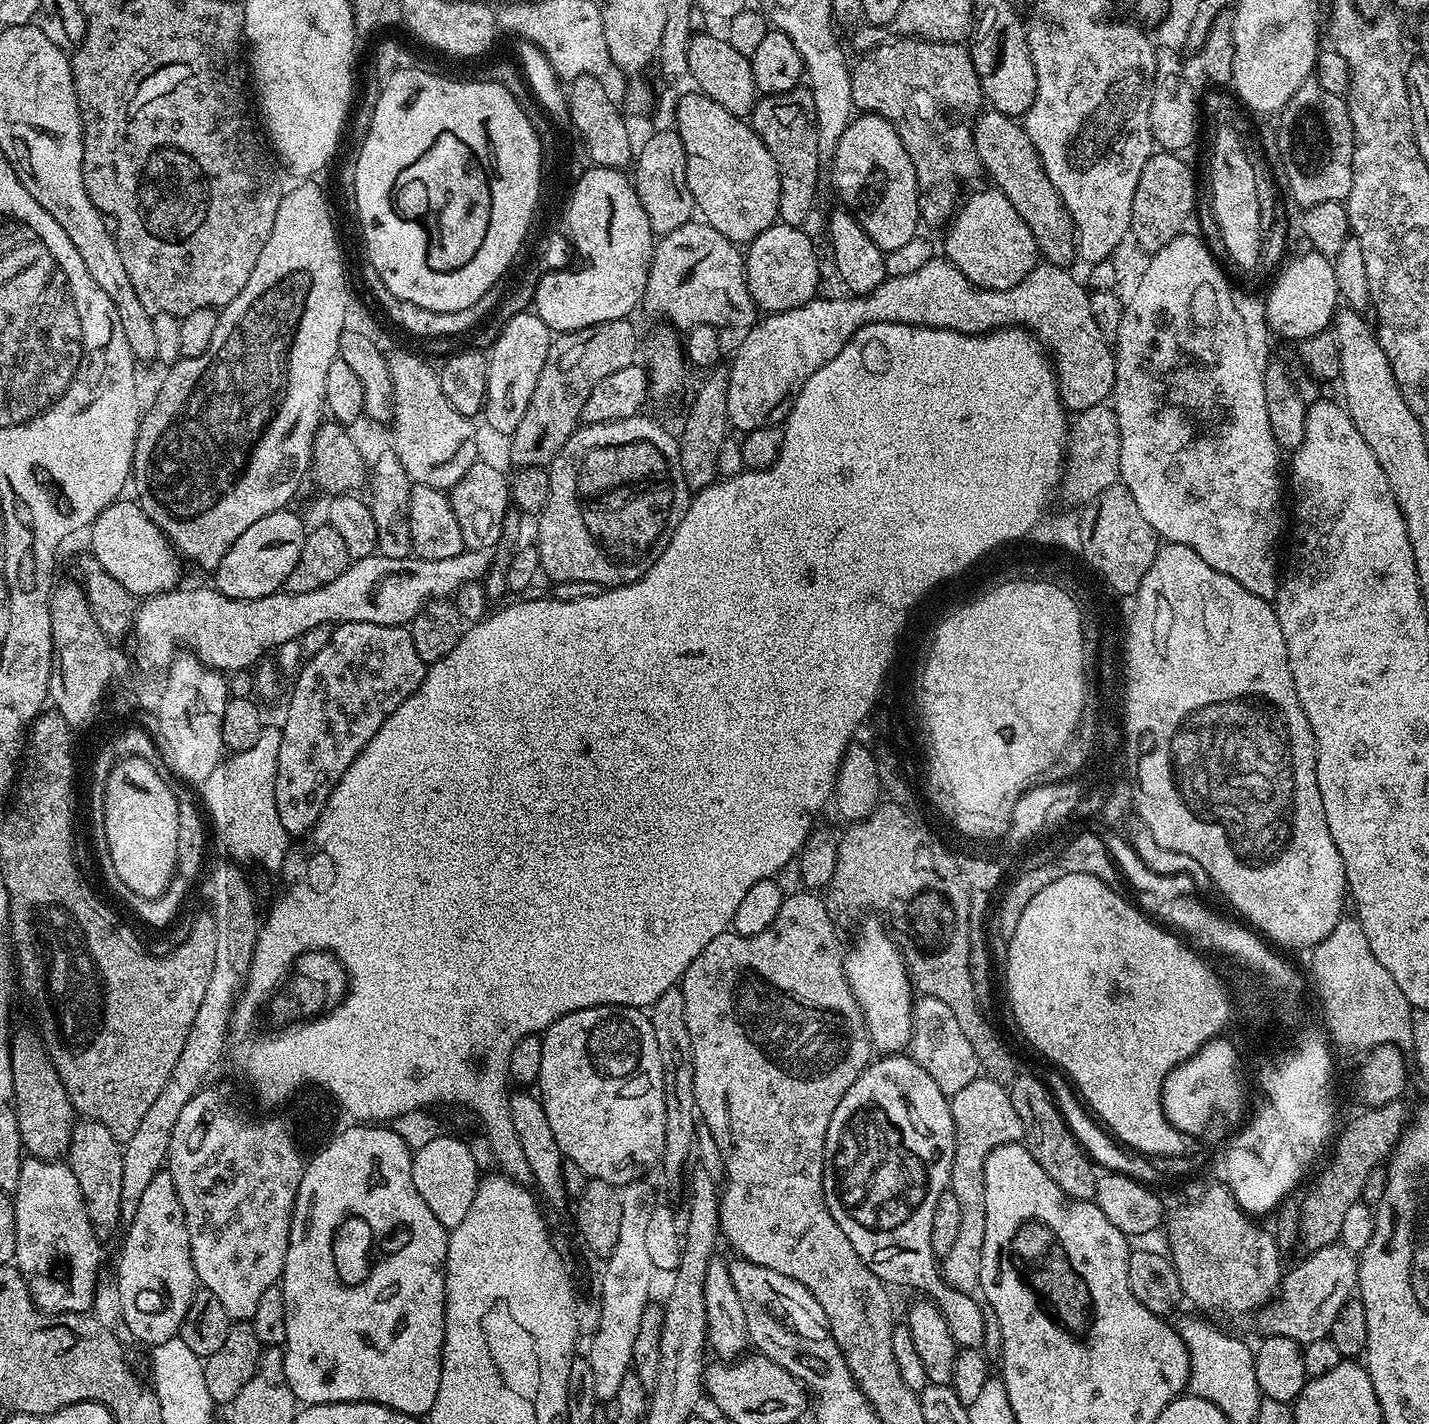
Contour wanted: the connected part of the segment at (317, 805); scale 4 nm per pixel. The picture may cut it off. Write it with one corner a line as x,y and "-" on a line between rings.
374,622
335,625
330,642
322,646
318,654
307,657
306,663
308,665
296,676
288,713
280,728
282,746
278,746
278,770
274,778
274,806
278,806
278,818
292,838
303,838
311,832
350,762
354,762
370,738
378,734
382,722
418,690
426,671
407,627

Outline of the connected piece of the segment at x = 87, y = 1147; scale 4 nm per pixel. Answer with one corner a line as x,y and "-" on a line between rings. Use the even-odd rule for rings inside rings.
80,1118
73,1123
66,1163
74,1178
78,1178
78,1190
82,1190
90,1226
101,1242
107,1241
107,1236
117,1234
119,1229
123,1156
121,1141
116,1140
102,1122

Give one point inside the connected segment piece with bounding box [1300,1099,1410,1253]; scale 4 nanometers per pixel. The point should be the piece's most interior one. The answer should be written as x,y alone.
1363,1144

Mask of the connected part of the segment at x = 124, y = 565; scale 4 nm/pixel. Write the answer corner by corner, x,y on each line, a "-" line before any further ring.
118,498
100,511
100,517
90,525
92,532
91,555
100,563
102,570
122,582
126,590
137,598
157,596
173,591
181,583
181,557
172,544
164,537
162,530
146,518
135,499

